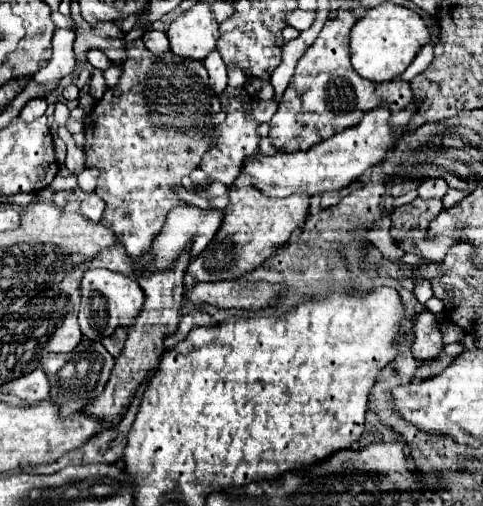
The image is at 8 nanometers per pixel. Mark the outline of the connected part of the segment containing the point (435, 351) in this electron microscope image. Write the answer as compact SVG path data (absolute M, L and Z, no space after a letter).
M422 311L414 319L414 333L416 333L416 343L412 345L412 351L418 361L432 361L444 351L446 343L442 341L440 325L430 311Z

